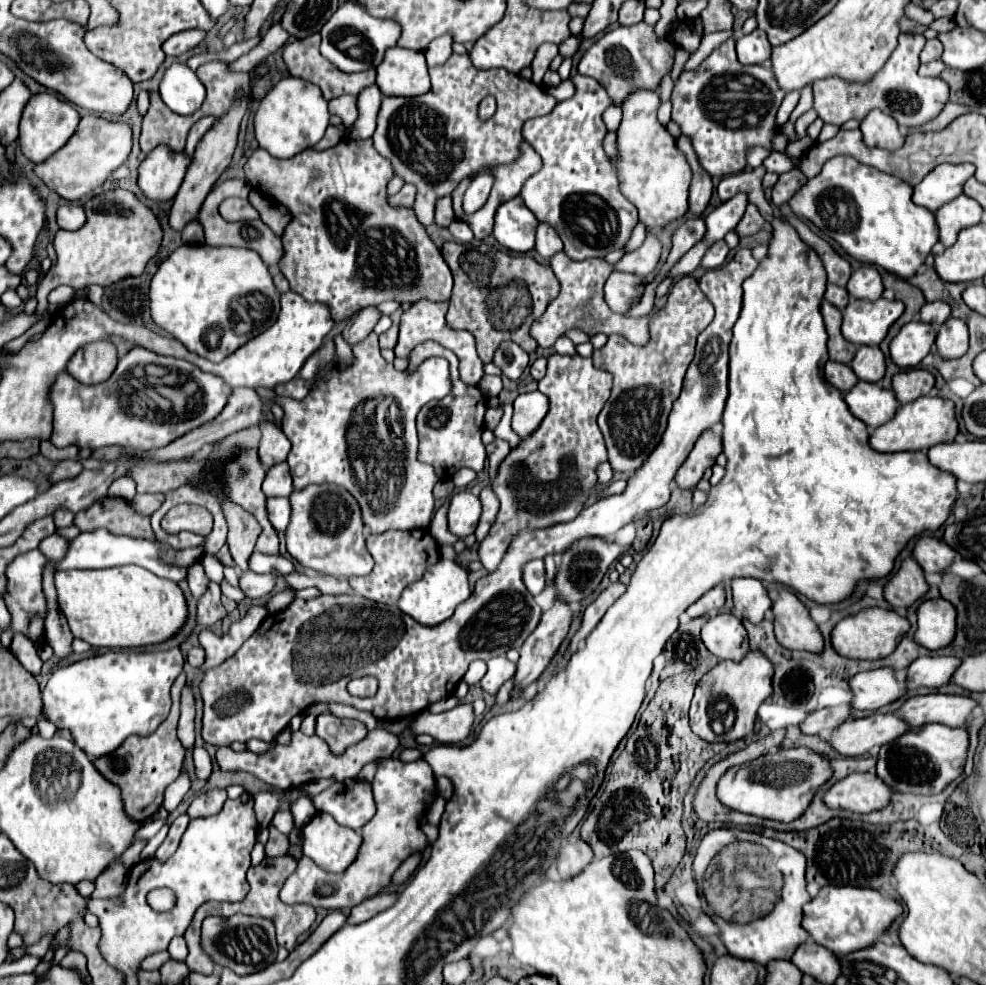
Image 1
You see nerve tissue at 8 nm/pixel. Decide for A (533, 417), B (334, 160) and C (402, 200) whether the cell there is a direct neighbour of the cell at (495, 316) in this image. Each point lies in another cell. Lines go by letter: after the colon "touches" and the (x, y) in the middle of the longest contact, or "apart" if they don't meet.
A: apart
B: touches (451, 273)
C: apart

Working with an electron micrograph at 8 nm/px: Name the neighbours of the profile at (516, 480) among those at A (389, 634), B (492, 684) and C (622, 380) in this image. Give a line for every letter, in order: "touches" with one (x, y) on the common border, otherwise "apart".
A: touches (532, 529)
B: apart
C: touches (604, 405)

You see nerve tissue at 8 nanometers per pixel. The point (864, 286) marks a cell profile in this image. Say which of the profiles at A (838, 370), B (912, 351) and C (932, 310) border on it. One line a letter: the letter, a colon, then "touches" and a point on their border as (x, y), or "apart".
A: apart
B: apart
C: apart

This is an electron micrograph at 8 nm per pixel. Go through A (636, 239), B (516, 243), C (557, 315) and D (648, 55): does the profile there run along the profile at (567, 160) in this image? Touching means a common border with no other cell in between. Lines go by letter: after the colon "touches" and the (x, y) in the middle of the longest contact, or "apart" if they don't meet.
A: touches (631, 234)
B: touches (529, 209)
C: touches (583, 260)
D: touches (600, 84)

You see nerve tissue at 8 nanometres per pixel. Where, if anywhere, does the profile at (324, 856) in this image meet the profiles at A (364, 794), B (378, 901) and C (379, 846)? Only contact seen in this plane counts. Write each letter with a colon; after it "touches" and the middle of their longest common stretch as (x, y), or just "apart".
A: touches (338, 821)
B: apart
C: touches (348, 865)

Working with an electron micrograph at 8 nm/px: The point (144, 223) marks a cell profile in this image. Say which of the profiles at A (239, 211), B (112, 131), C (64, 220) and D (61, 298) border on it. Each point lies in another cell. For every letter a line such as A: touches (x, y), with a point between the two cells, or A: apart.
A: apart
B: touches (91, 194)
C: touches (84, 223)
D: touches (58, 286)

